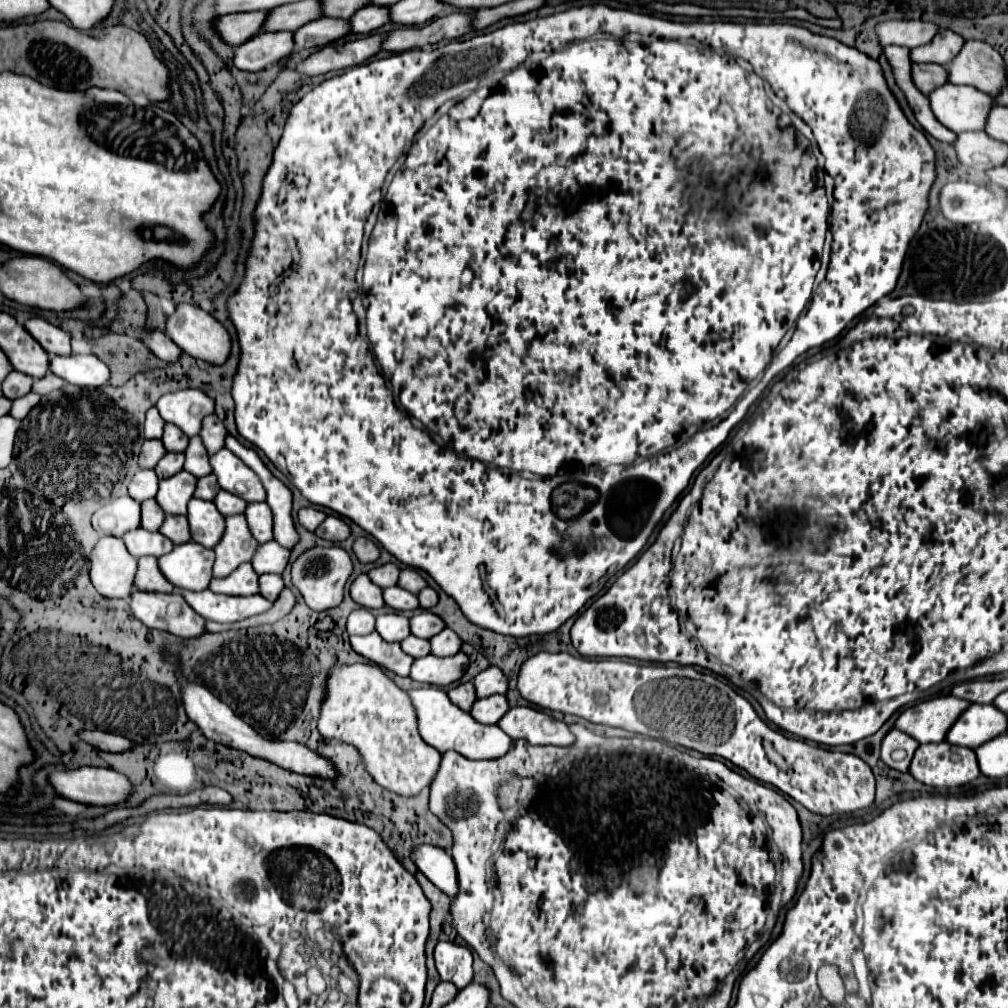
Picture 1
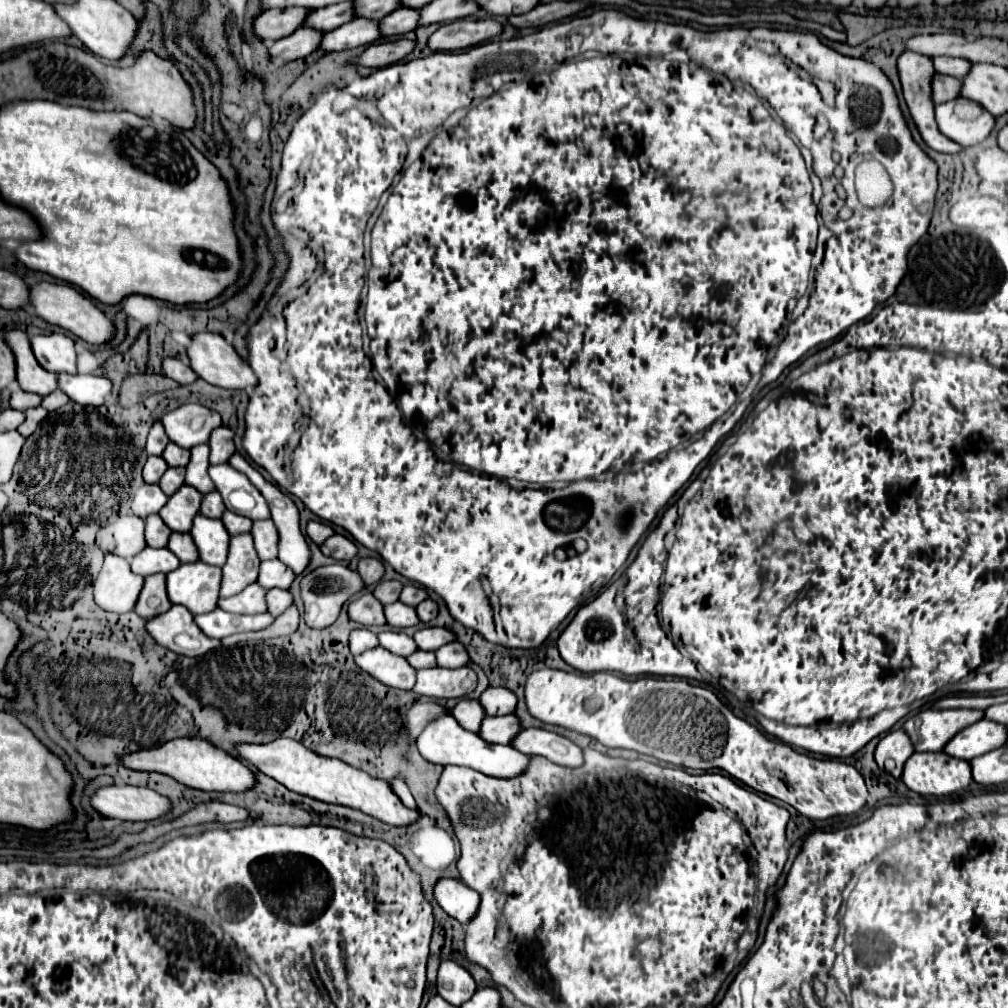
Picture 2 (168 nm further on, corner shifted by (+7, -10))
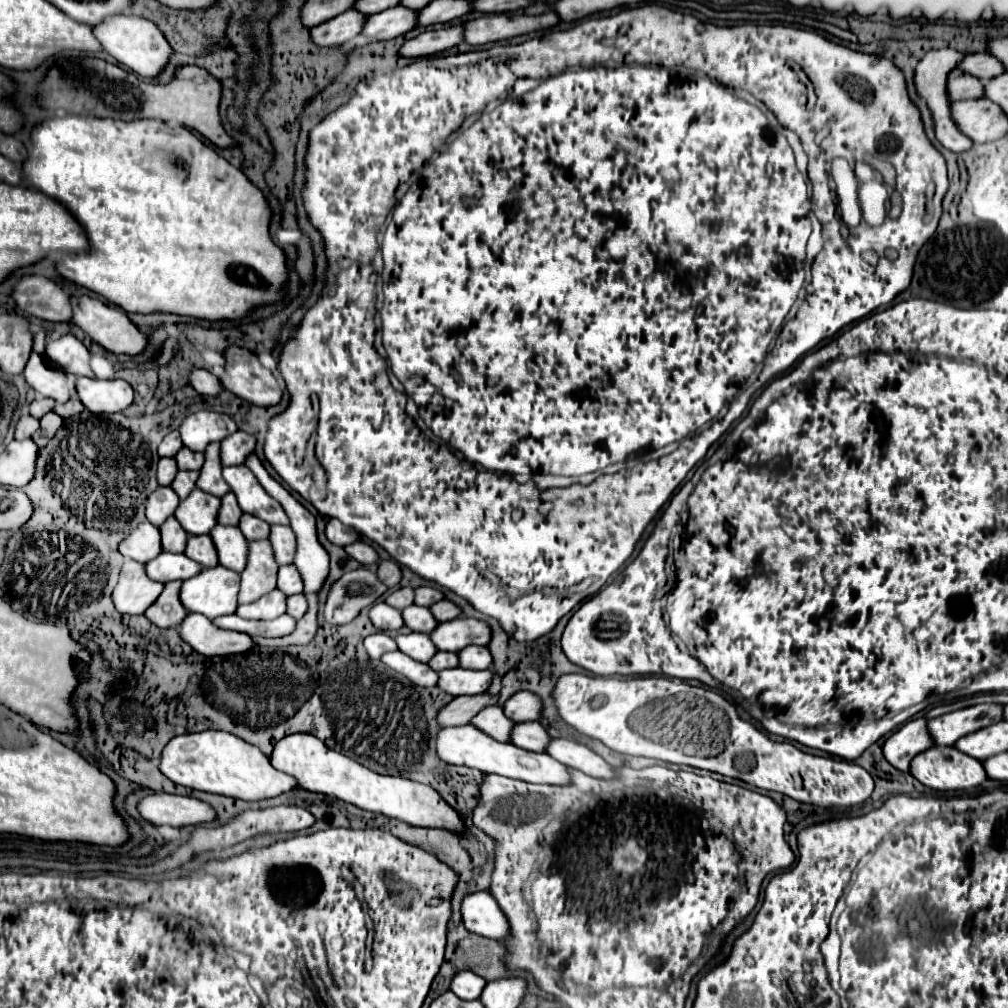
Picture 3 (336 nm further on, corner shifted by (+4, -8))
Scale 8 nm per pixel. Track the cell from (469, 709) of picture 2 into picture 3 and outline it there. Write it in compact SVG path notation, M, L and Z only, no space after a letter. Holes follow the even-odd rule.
M487 705L471 719L471 725L475 725L477 729L481 729L483 733L497 741L509 741L513 721L503 715L503 709L499 705Z

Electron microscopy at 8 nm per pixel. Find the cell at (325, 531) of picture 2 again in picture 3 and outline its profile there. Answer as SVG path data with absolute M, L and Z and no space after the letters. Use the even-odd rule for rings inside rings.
M329 519L327 527L325 527L325 537L327 537L331 543L341 545L341 547L357 541L357 533L355 533L351 527L347 527L347 525L343 525L341 521L337 521L337 519Z

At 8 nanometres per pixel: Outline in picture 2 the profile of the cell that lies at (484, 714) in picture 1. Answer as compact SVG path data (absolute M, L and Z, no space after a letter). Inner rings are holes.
M504 715L504 717L488 717L482 723L480 737L488 743L500 743L500 745L512 745L512 739L516 737L516 731L520 731L520 719L516 715Z

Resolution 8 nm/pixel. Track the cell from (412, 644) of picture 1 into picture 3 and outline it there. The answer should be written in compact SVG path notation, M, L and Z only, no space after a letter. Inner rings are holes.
M437 651L435 657L431 657L431 661L427 663L433 671L441 671L441 669L451 669L457 667L457 655L455 653L447 653L447 651Z

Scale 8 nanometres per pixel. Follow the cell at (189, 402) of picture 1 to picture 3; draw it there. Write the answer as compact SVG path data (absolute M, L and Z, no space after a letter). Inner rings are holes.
M197 411L183 419L179 433L185 447L191 451L203 451L209 443L221 441L223 437L237 431L235 421L225 413L215 411Z

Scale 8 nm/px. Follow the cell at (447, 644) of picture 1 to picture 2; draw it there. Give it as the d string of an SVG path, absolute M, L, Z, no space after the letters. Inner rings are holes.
M458 641L440 647L436 651L436 659L438 659L438 667L448 667L448 669L458 669L458 667L464 667L470 663L470 655L468 655L466 647Z

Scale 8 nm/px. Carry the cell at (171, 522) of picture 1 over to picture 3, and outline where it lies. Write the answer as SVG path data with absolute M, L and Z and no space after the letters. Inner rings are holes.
M189 535L187 537L185 555L189 559L201 563L203 567L213 567L217 563L215 545L211 545L211 537L209 535Z

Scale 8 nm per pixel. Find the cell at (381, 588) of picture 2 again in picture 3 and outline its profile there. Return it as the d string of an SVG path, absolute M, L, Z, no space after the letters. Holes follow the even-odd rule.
M401 587L401 589L393 591L393 593L389 593L385 597L385 603L395 607L395 609L403 609L403 607L413 603L413 589L411 587Z

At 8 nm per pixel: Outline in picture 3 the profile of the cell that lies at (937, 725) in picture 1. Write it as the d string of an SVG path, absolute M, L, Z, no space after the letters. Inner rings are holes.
M997 703L973 705L929 719L927 729L935 745L953 745L959 737L1001 721L1001 713L1003 713L1003 705Z

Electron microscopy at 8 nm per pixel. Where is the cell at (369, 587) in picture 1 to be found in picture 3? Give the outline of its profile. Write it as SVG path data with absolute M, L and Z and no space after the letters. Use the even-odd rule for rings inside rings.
M381 599L373 607L369 607L367 613L369 613L371 623L381 631L397 631L403 627L403 619L399 617L399 611L389 607Z

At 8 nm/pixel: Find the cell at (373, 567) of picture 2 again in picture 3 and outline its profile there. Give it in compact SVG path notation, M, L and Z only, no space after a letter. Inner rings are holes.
M381 561L377 567L377 577L383 585L387 587L395 587L401 579L401 569L395 561Z

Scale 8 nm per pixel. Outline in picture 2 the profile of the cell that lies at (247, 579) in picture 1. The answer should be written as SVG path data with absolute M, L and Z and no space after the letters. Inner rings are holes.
M258 583L248 585L242 593L230 597L230 599L220 599L218 607L228 611L228 613L236 613L236 615L258 615L258 613L266 613L266 589L260 587Z

